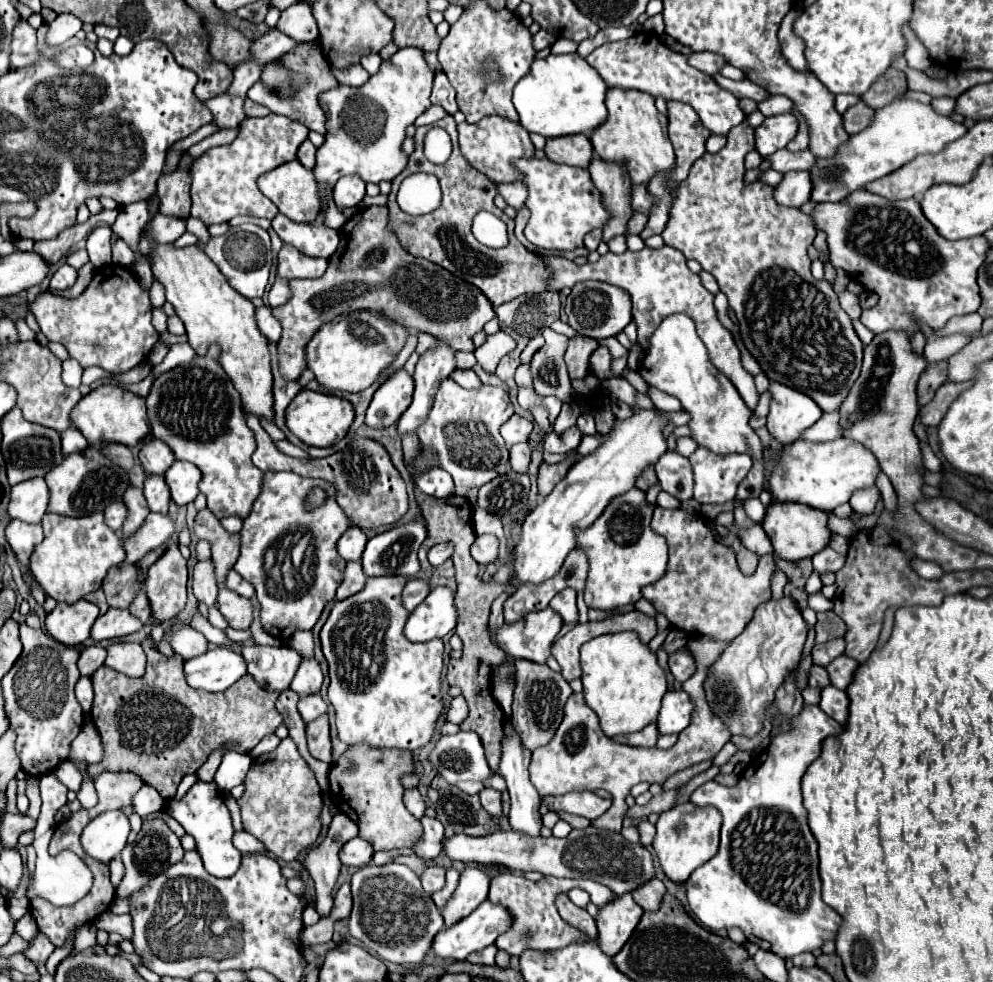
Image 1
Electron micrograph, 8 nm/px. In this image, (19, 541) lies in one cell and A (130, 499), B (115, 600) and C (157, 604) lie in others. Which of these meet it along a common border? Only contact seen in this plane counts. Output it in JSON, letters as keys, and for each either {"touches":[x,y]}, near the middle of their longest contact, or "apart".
{"A":"apart","B":"apart","C":"apart"}

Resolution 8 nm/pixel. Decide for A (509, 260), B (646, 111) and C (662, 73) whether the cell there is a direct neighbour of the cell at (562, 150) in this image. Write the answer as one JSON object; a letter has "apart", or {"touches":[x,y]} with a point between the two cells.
{"A":"apart","B":{"touches":[592,145]},"C":"apart"}

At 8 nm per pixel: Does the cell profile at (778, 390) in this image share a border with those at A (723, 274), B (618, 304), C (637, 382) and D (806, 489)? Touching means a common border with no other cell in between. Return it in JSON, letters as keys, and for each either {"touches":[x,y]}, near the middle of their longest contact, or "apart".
{"A":{"touches":[800,391]},"B":"apart","C":"apart","D":{"touches":[790,443]}}

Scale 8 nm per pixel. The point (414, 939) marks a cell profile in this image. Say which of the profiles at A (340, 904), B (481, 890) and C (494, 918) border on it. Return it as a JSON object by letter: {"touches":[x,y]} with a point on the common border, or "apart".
{"A":{"touches":[352,900]},"B":{"touches":[443,919]},"C":{"touches":[433,938]}}

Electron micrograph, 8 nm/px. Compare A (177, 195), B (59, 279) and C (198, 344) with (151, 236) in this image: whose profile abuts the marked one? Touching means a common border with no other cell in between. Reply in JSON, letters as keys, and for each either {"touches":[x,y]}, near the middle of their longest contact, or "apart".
{"A":{"touches":[171,216]},"B":"apart","C":{"touches":[160,244]}}

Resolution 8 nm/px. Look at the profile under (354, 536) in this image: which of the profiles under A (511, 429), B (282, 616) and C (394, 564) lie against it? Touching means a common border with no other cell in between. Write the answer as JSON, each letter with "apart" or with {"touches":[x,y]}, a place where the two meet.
{"A":"apart","B":{"touches":[337,545]},"C":{"touches":[363,551]}}

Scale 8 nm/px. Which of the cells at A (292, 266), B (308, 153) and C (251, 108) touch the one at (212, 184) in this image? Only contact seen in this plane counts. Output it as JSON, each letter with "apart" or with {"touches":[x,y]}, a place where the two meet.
{"A":"apart","B":{"touches":[299,147]},"C":{"touches":[258,117]}}

